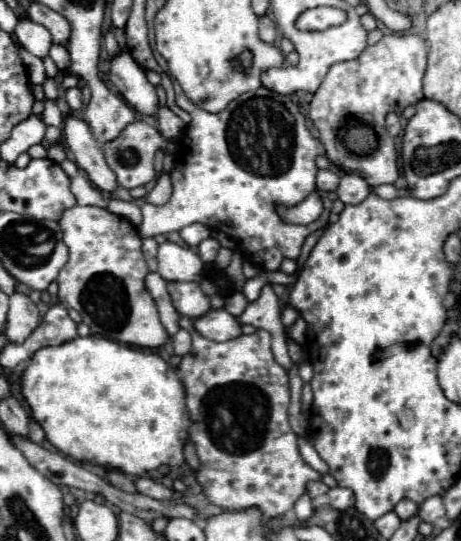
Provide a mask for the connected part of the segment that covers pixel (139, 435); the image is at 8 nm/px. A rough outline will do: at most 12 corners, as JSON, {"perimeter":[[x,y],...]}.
{"perimeter":[[102,336],[18,380],[48,442],[130,476],[180,466],[184,384]]}

